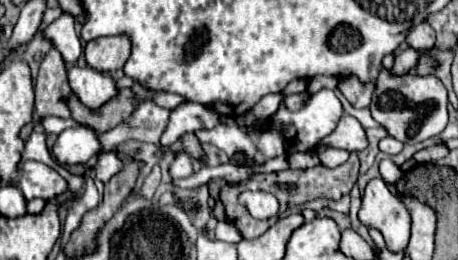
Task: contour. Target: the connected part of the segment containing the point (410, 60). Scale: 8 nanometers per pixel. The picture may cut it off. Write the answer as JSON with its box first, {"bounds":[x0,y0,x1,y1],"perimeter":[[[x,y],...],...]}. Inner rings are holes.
{"bounds":[391,49,419,75],"perimeter":[[[405,49],[405,51],[395,55],[395,65],[391,67],[391,73],[393,75],[405,75],[417,65],[417,61],[419,61],[419,51]]]}

